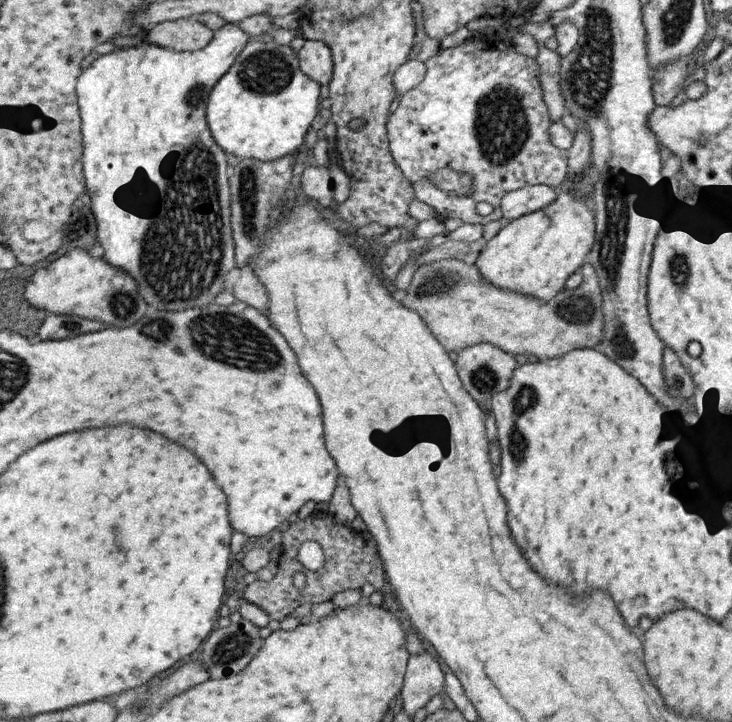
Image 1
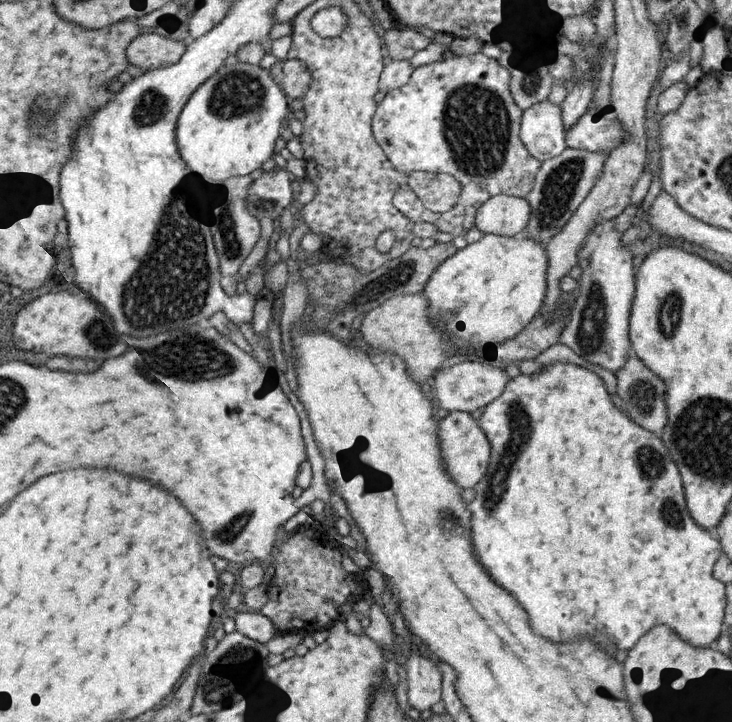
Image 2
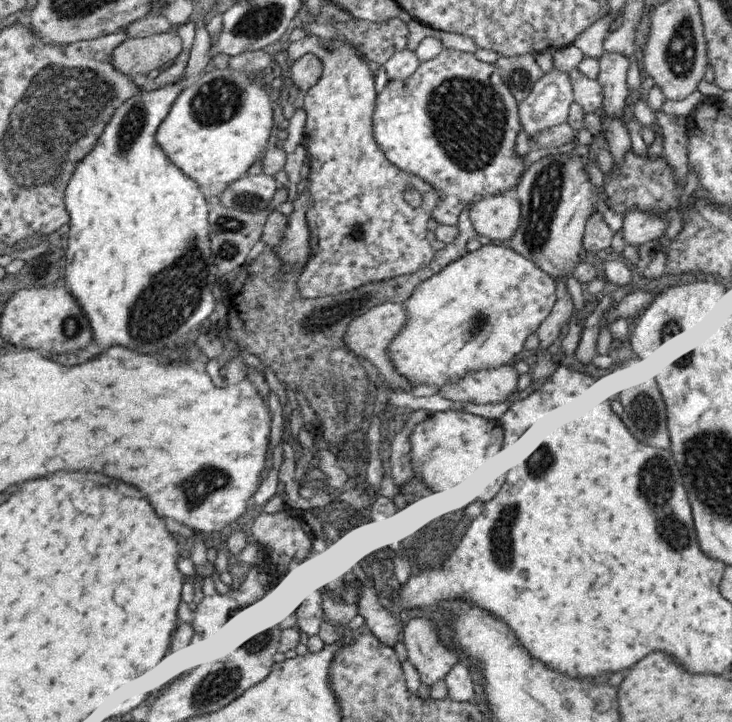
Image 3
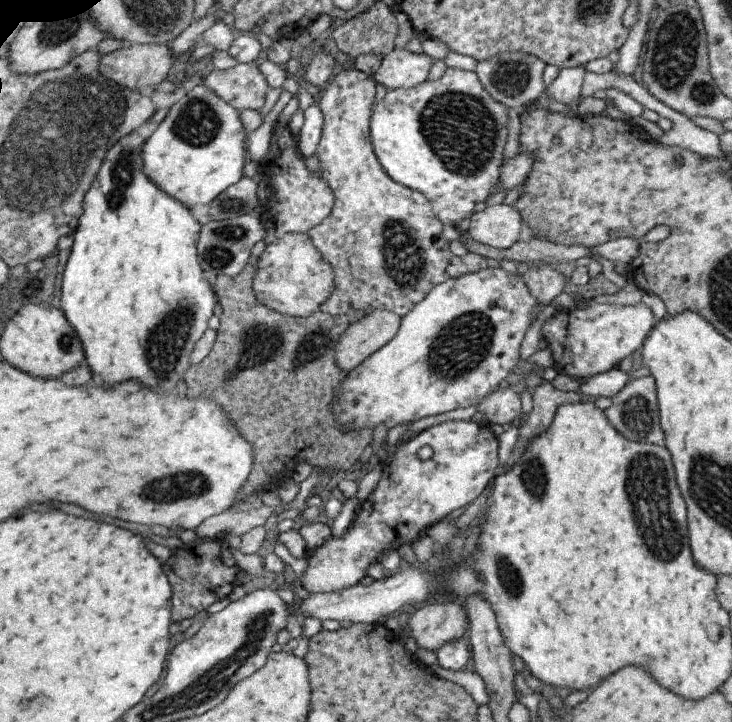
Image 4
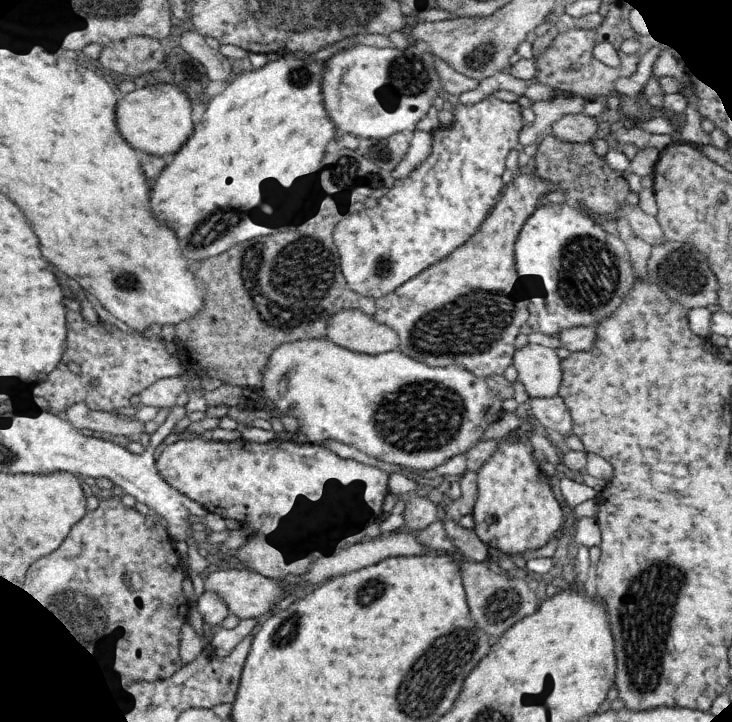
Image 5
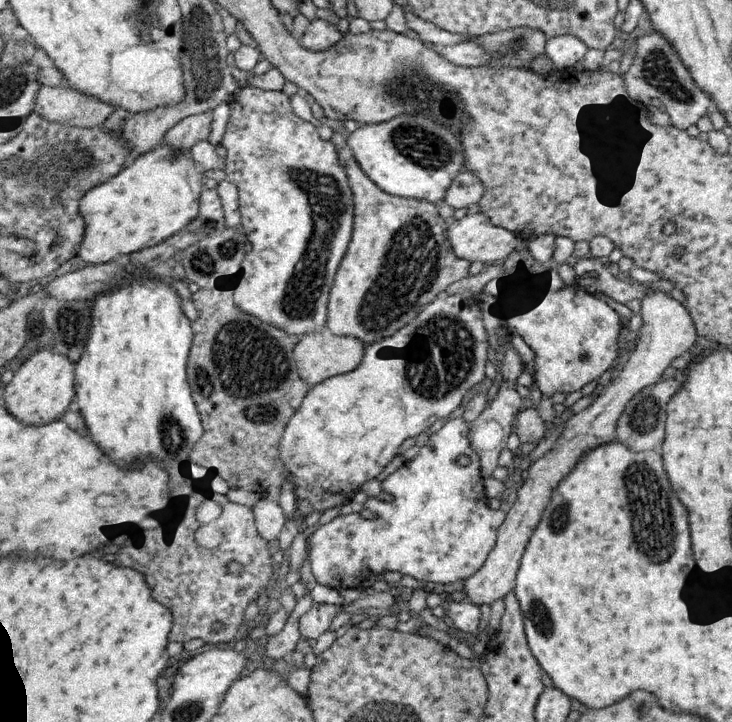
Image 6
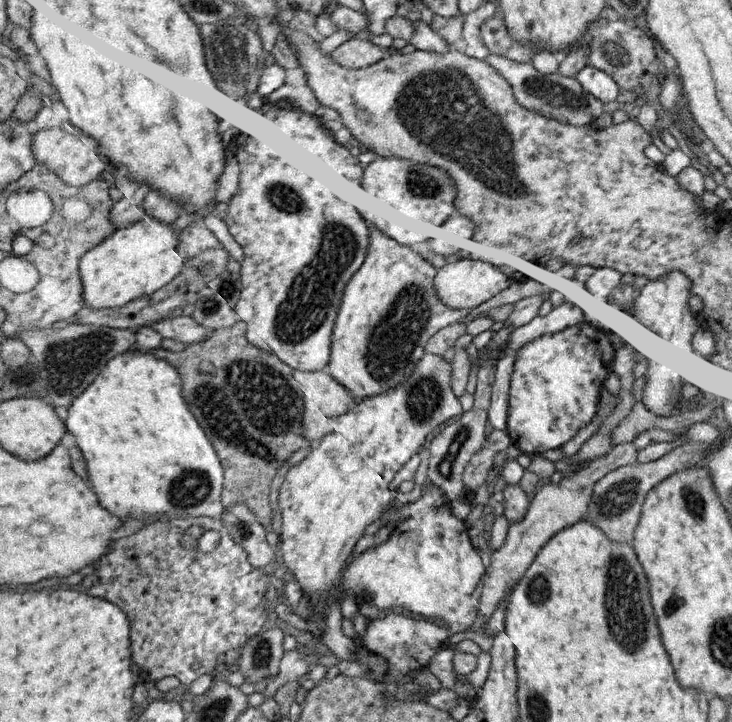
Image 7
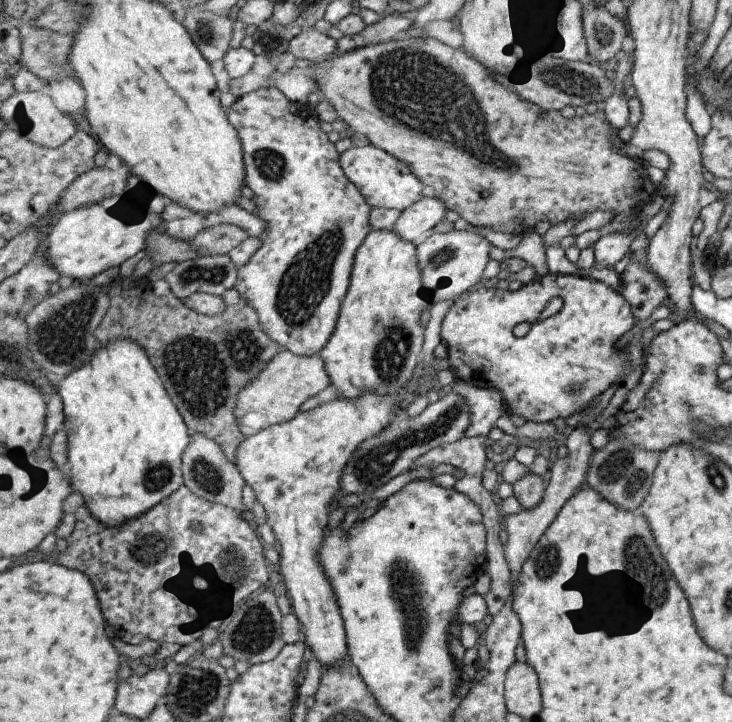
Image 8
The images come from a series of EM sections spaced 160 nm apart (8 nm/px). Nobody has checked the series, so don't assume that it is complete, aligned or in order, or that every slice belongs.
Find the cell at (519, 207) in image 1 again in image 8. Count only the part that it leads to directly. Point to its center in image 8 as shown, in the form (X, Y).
(449, 263)

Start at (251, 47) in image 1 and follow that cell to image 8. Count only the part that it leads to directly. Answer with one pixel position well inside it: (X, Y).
(87, 243)

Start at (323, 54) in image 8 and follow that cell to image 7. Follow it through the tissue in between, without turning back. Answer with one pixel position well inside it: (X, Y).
(358, 53)

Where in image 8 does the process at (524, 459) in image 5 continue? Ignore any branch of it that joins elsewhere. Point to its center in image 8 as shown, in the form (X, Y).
(554, 371)

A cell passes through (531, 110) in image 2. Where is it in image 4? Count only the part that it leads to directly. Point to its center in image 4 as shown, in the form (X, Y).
(566, 88)

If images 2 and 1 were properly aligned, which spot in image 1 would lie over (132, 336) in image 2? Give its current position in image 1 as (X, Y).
(151, 325)

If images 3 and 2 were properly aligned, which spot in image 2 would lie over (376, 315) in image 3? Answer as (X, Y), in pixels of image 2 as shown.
(373, 319)

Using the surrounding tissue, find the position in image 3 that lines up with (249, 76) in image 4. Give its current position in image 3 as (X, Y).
(246, 71)

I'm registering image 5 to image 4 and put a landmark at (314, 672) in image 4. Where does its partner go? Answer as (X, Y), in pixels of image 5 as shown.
(99, 528)

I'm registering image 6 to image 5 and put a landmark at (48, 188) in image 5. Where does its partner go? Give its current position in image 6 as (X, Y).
(37, 498)

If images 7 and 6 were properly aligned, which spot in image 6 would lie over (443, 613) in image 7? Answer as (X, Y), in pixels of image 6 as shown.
(452, 563)

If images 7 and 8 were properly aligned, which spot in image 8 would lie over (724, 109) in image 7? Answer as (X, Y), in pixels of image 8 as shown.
(704, 73)

